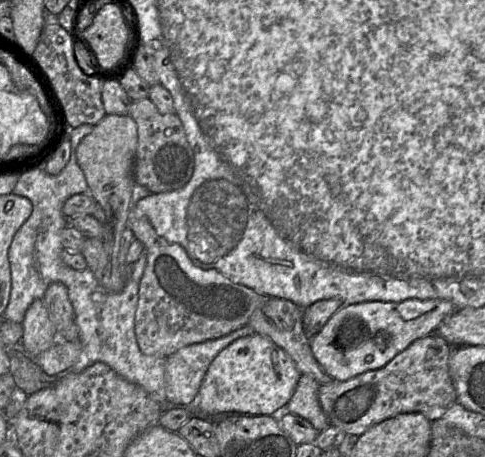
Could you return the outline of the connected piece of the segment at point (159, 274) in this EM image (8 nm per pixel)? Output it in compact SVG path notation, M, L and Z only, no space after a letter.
M134 204L128 226L143 244L146 257L134 323L141 352L167 358L185 346L223 337L247 325L253 312L270 297L231 281L215 269L196 266L184 248L159 235Z

